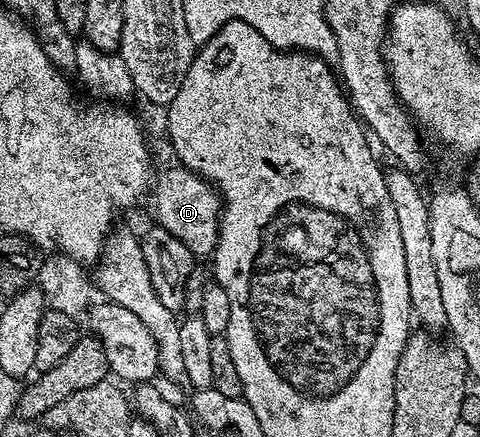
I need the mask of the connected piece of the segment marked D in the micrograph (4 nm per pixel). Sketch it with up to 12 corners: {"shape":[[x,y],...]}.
{"shape":[[182,164],[154,175],[151,214],[196,259],[219,243],[221,195]]}

